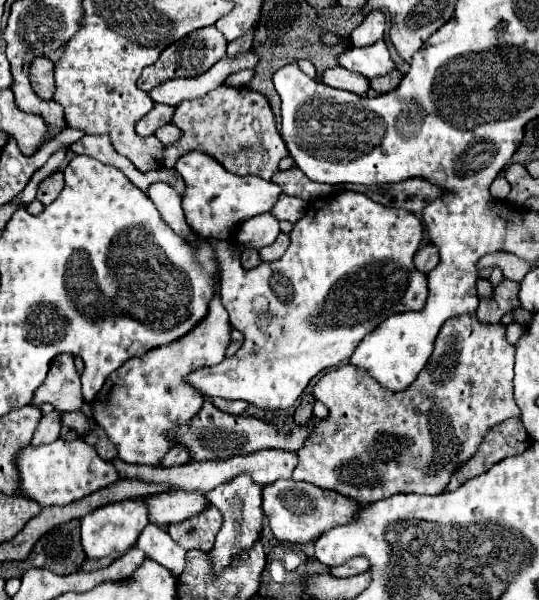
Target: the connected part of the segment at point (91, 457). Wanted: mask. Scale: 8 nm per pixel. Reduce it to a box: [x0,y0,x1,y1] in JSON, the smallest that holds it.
[18,403,118,505]

